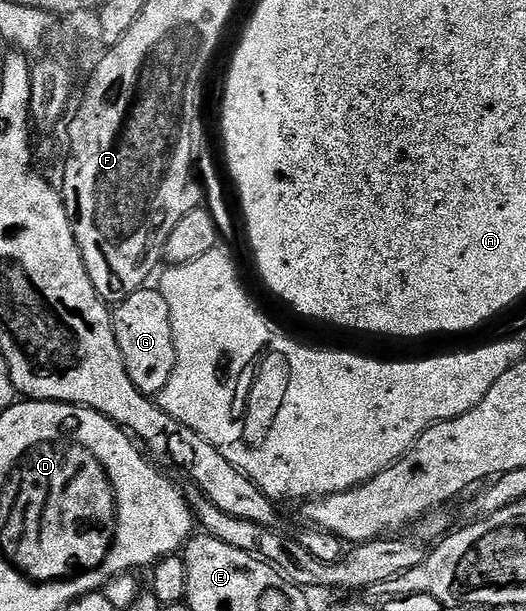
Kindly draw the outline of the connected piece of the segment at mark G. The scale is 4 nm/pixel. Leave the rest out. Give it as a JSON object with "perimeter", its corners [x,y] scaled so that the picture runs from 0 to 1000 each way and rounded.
{"perimeter":[[[270,471],[259,475],[241,491],[221,496],[213,509],[219,556],[226,556],[226,576],[234,576],[234,596],[241,602],[241,615],[278,648],[304,646],[306,637],[325,622],[333,602],[333,556],[325,543],[325,511],[317,511],[317,491],[310,491],[304,473]]]}

